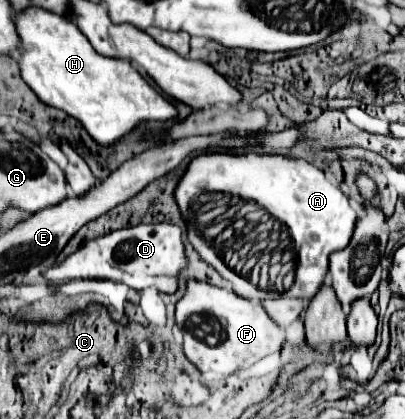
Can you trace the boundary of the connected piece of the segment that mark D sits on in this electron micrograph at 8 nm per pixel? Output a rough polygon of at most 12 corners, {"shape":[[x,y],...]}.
{"shape":[[170,223],[88,241],[46,279],[178,291],[188,257]]}

